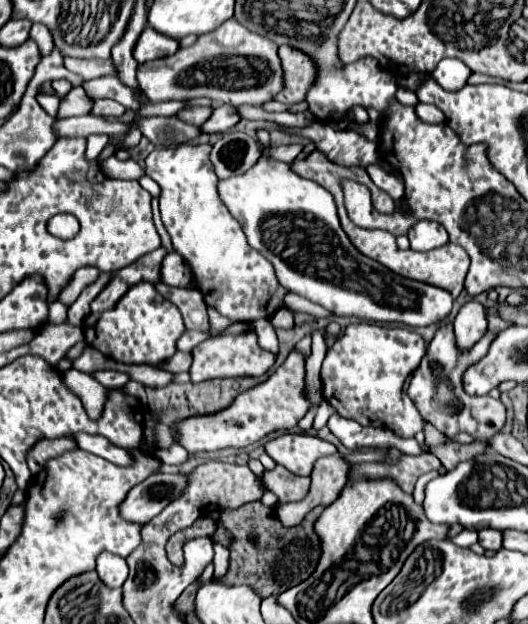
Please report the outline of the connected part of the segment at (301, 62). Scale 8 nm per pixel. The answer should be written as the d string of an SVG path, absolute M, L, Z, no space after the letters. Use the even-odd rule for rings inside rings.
M280 47L280 59L282 59L282 71L284 71L284 87L282 91L274 97L276 101L284 105L294 105L304 101L306 91L310 89L316 67L310 57L306 57L302 51L292 49L292 47Z

